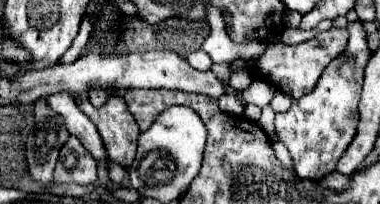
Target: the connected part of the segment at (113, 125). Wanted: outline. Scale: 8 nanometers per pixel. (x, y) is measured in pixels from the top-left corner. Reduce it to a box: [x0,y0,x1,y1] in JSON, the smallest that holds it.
[79,96,139,168]

